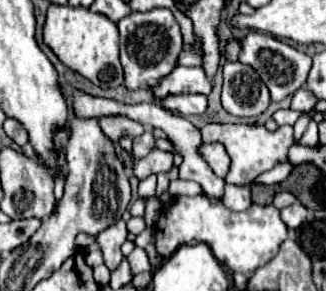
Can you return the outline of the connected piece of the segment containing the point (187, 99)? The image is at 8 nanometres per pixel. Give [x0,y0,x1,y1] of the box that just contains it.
[161,94,207,116]

